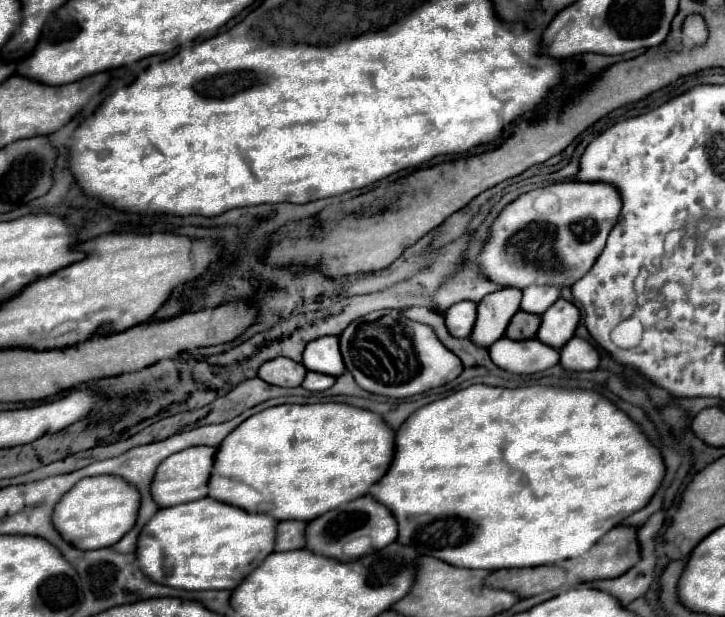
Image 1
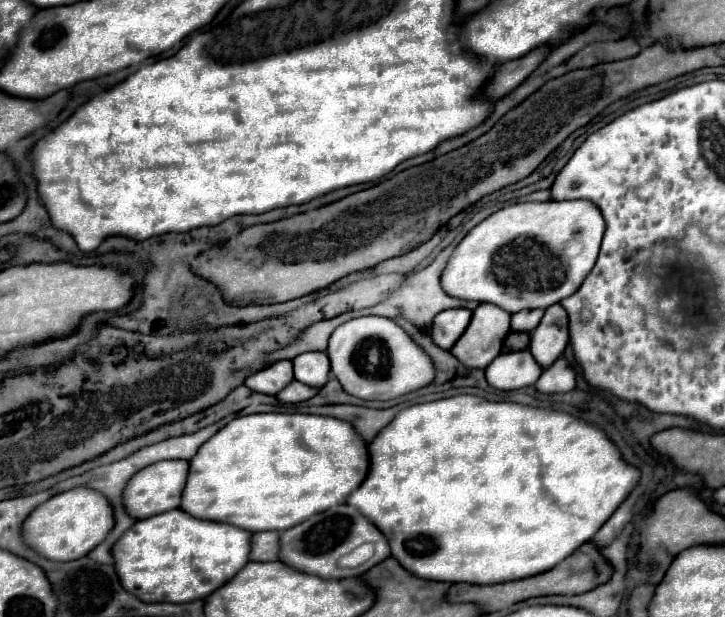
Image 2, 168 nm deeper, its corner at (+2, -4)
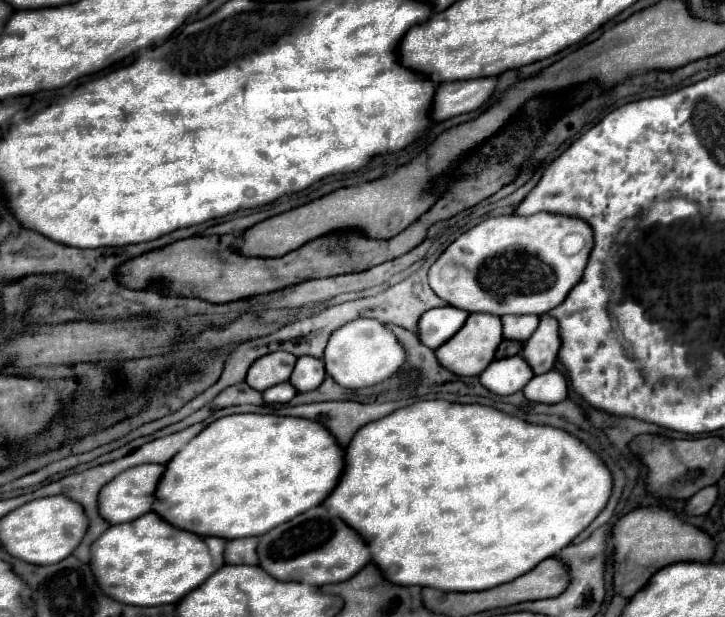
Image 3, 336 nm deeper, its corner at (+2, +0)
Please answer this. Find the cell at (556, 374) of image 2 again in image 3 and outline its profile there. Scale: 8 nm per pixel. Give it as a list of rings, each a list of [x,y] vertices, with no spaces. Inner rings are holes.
[[[552,369],[544,375],[536,375],[532,377],[532,381],[528,381],[528,385],[522,389],[524,397],[528,401],[534,403],[546,403],[546,405],[554,405],[560,403],[568,397],[566,393],[566,379],[560,371]]]

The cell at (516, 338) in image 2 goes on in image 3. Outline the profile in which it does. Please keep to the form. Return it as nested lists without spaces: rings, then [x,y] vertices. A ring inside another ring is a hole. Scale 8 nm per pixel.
[[[502,341],[498,351],[496,351],[496,359],[512,357],[512,355],[518,355],[520,351],[522,351],[522,343],[518,343],[518,341]]]

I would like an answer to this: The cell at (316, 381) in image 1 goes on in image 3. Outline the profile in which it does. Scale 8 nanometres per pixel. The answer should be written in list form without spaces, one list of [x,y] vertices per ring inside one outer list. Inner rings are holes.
[[[280,383],[262,391],[262,397],[266,403],[288,403],[294,395],[296,395],[296,389],[290,383]]]

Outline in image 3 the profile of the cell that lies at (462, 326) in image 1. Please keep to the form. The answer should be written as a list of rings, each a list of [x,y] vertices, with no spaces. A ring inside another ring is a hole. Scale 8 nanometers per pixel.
[[[456,307],[430,309],[428,313],[424,313],[424,317],[420,317],[416,335],[430,349],[438,349],[444,341],[448,341],[452,335],[456,335],[460,331],[460,327],[464,325],[466,319],[468,319],[468,313],[464,313],[462,309],[456,309]]]

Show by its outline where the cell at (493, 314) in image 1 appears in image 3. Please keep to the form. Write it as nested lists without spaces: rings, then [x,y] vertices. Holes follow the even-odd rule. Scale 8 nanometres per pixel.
[[[472,313],[460,333],[456,333],[452,339],[448,339],[440,349],[436,349],[436,359],[444,369],[452,369],[452,373],[460,373],[462,377],[476,377],[480,375],[494,359],[496,347],[502,341],[502,323],[496,315],[484,315],[484,313]]]

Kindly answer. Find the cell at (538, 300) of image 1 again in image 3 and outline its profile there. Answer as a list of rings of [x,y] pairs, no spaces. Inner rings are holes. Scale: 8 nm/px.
[[[508,315],[502,319],[502,335],[508,341],[524,343],[536,331],[536,325],[536,315]]]

